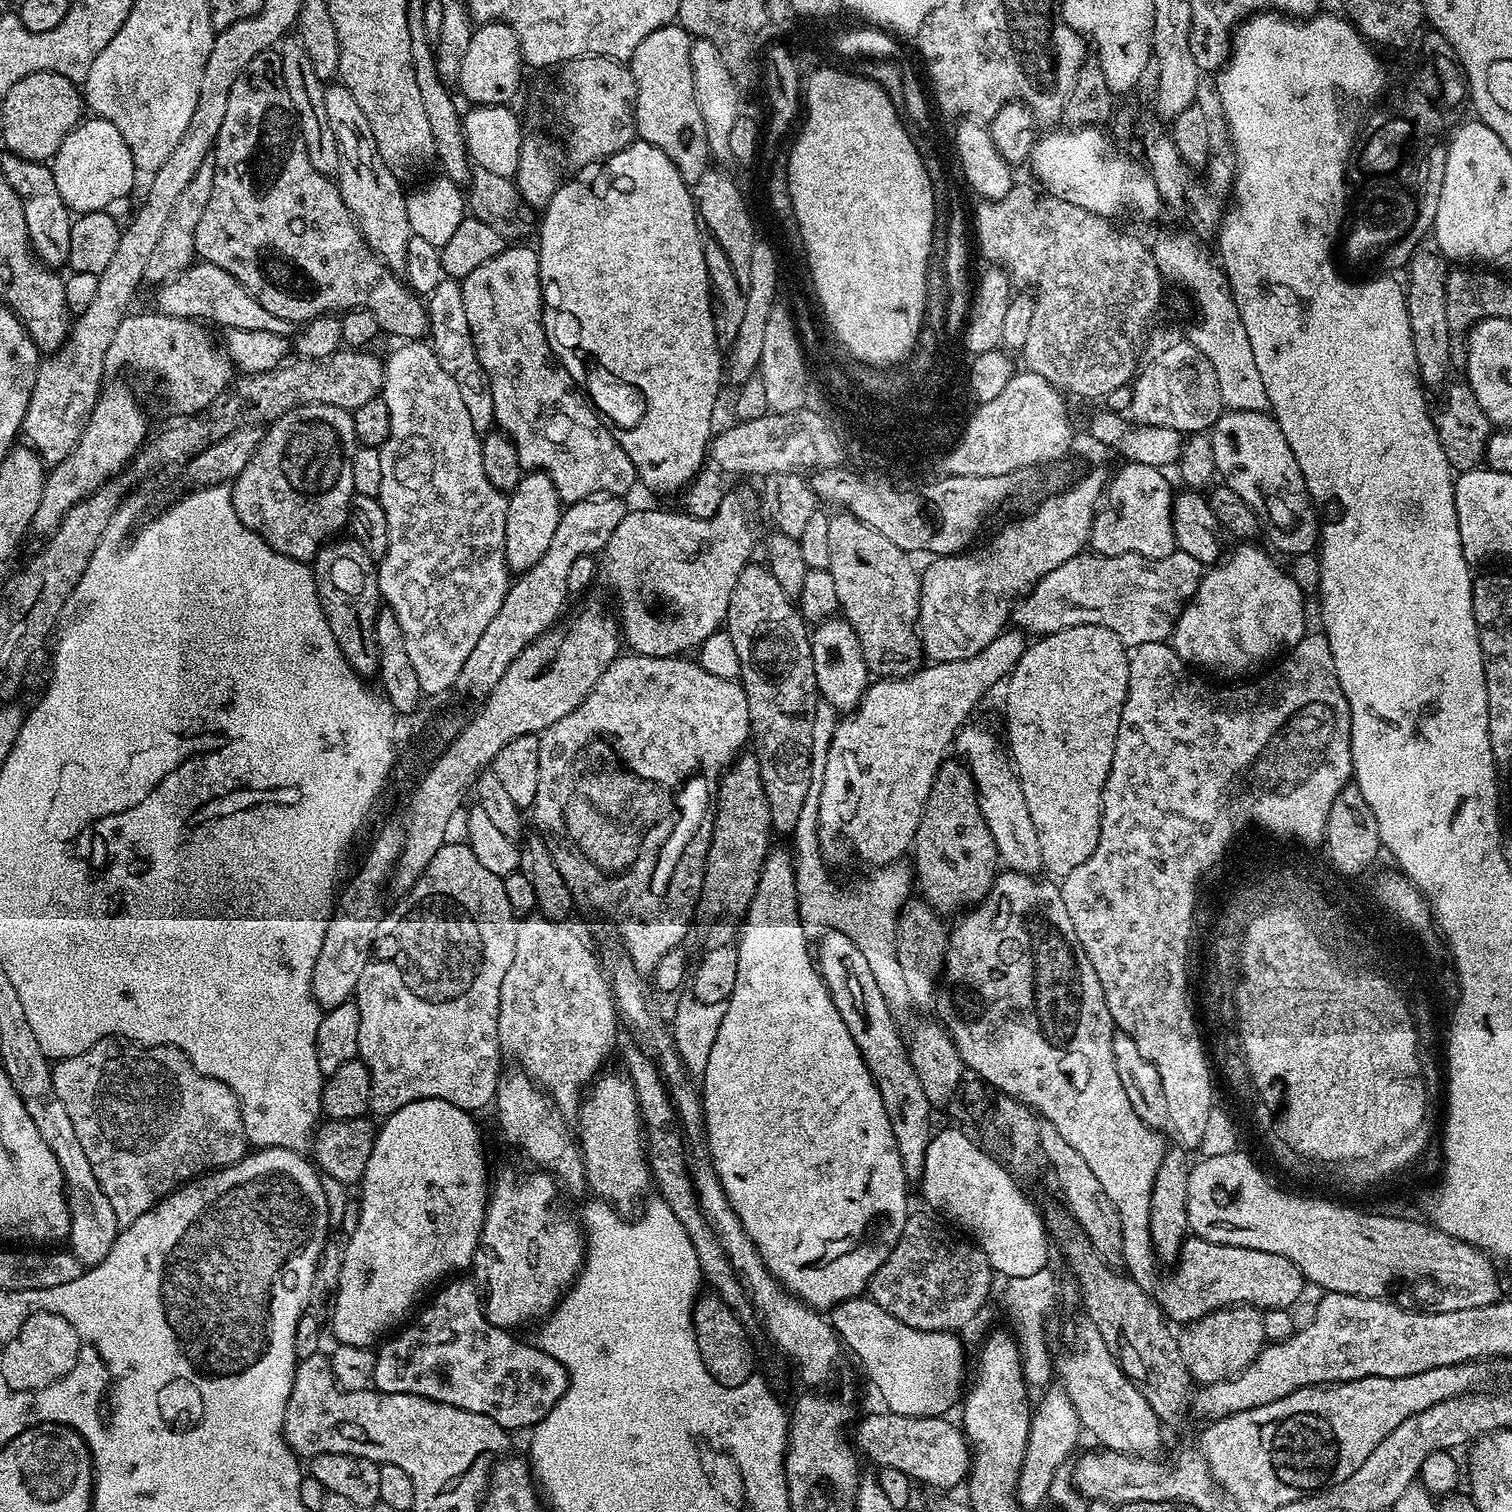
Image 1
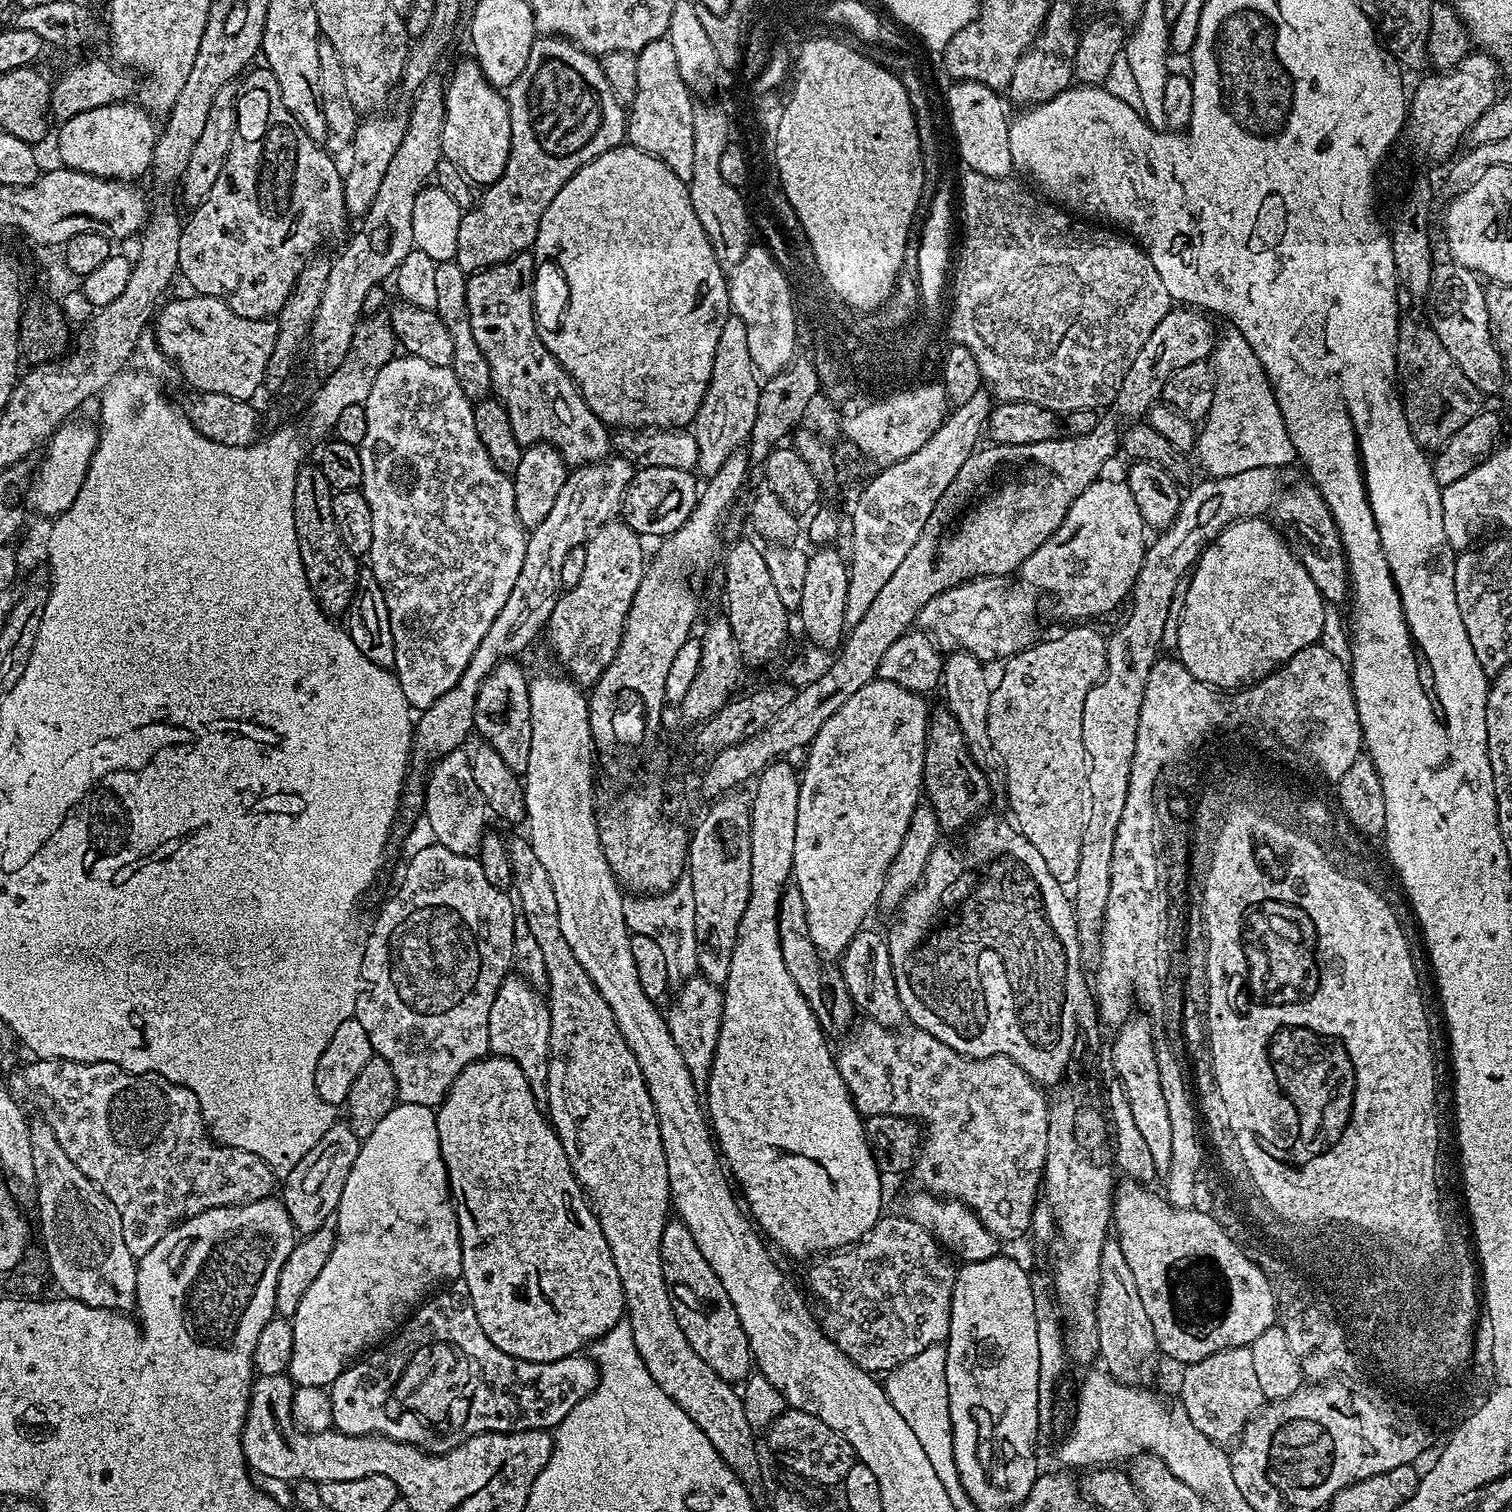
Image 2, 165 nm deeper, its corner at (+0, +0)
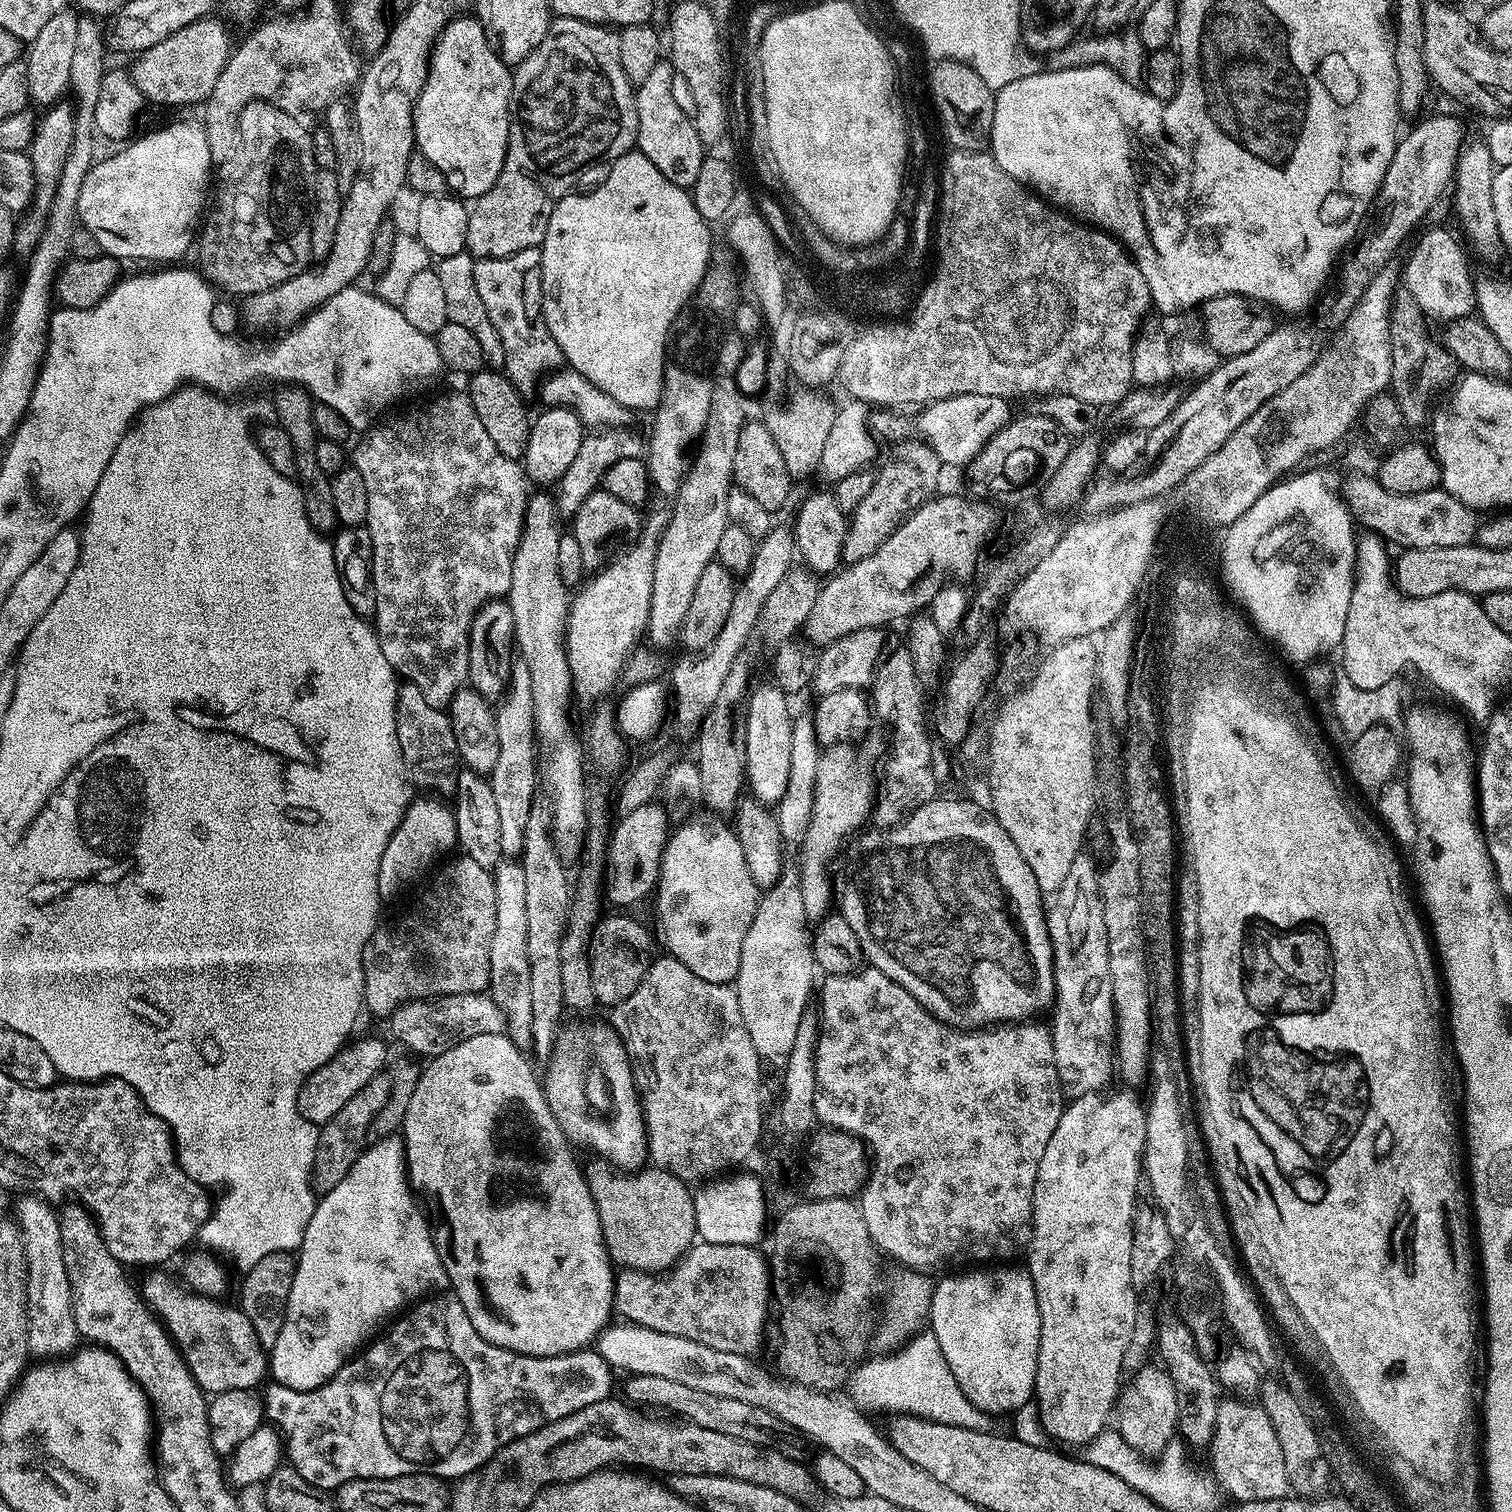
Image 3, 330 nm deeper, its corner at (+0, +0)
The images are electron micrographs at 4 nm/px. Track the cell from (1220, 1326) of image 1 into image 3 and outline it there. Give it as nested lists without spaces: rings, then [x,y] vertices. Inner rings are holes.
[[[1244,1398],[1221,1399],[1210,1445],[1211,1452],[1211,1475],[1225,1493],[1228,1491],[1233,1496],[1233,1501],[1283,1500],[1289,1495],[1282,1449],[1270,1418],[1259,1403]]]

